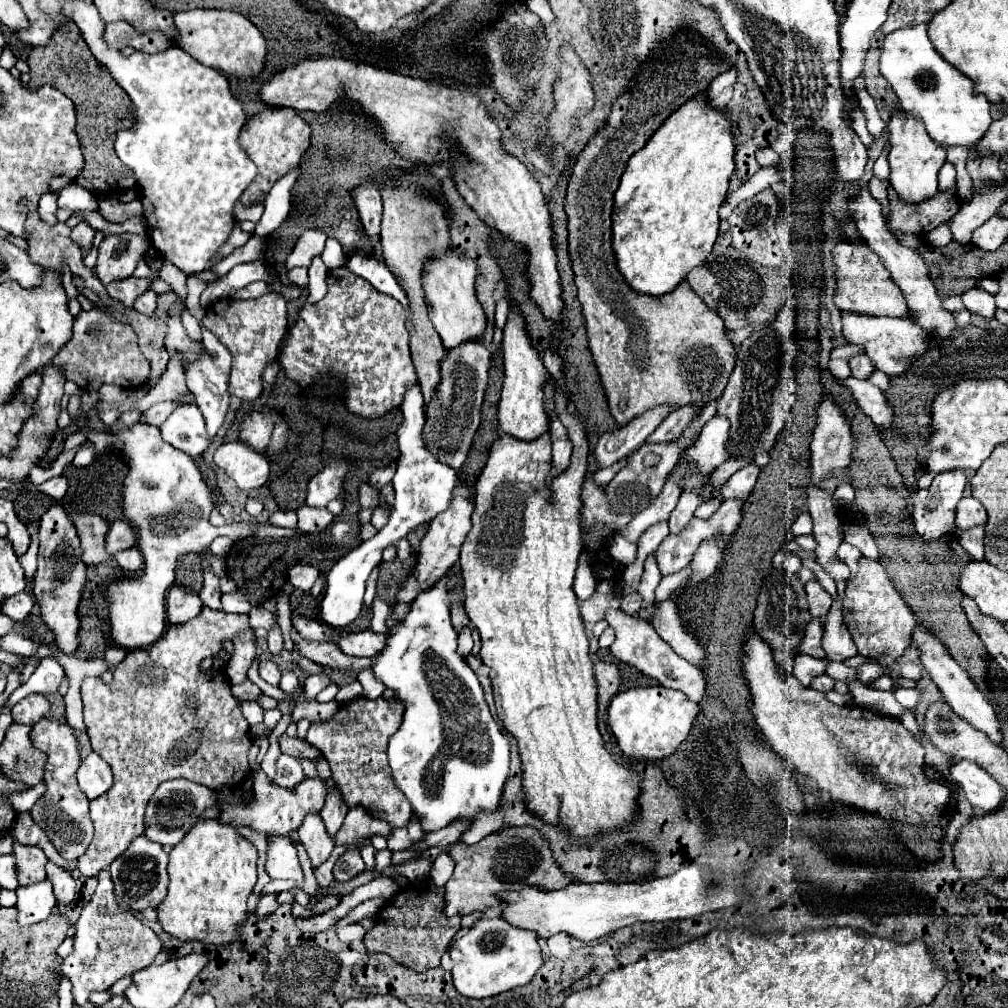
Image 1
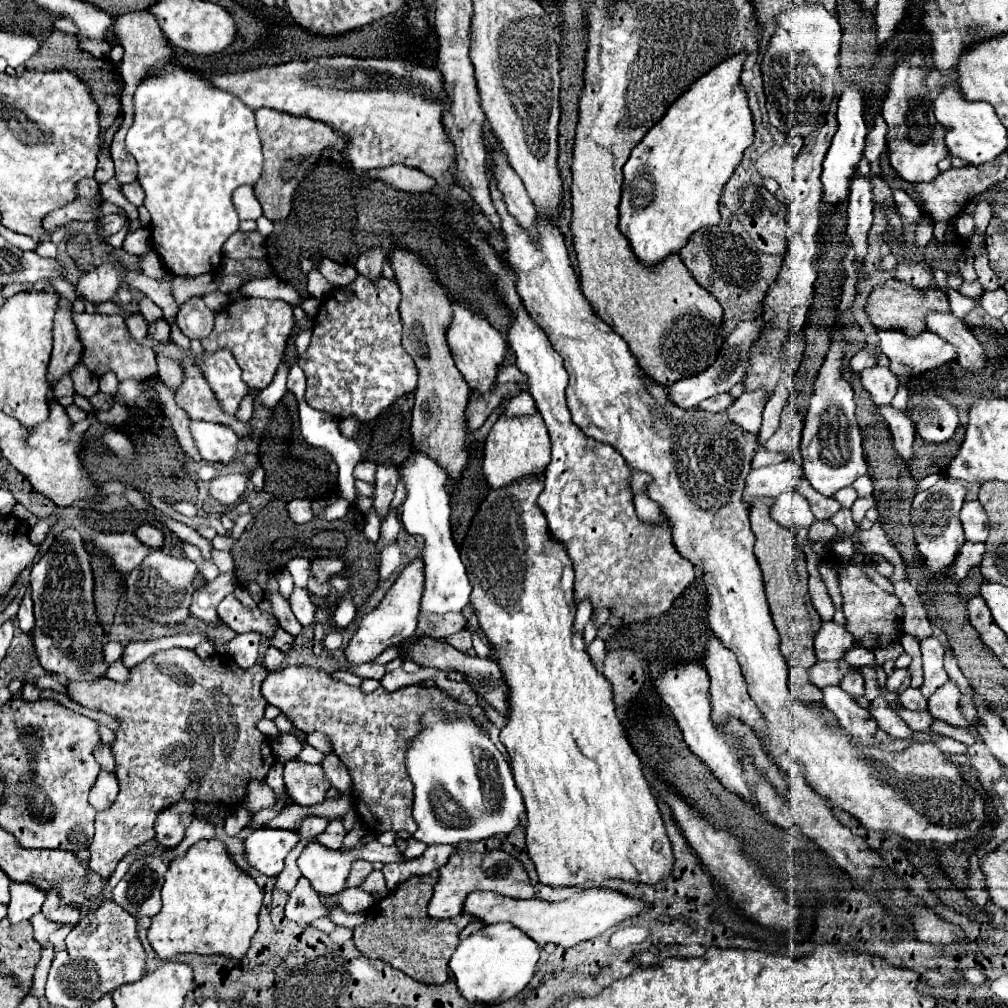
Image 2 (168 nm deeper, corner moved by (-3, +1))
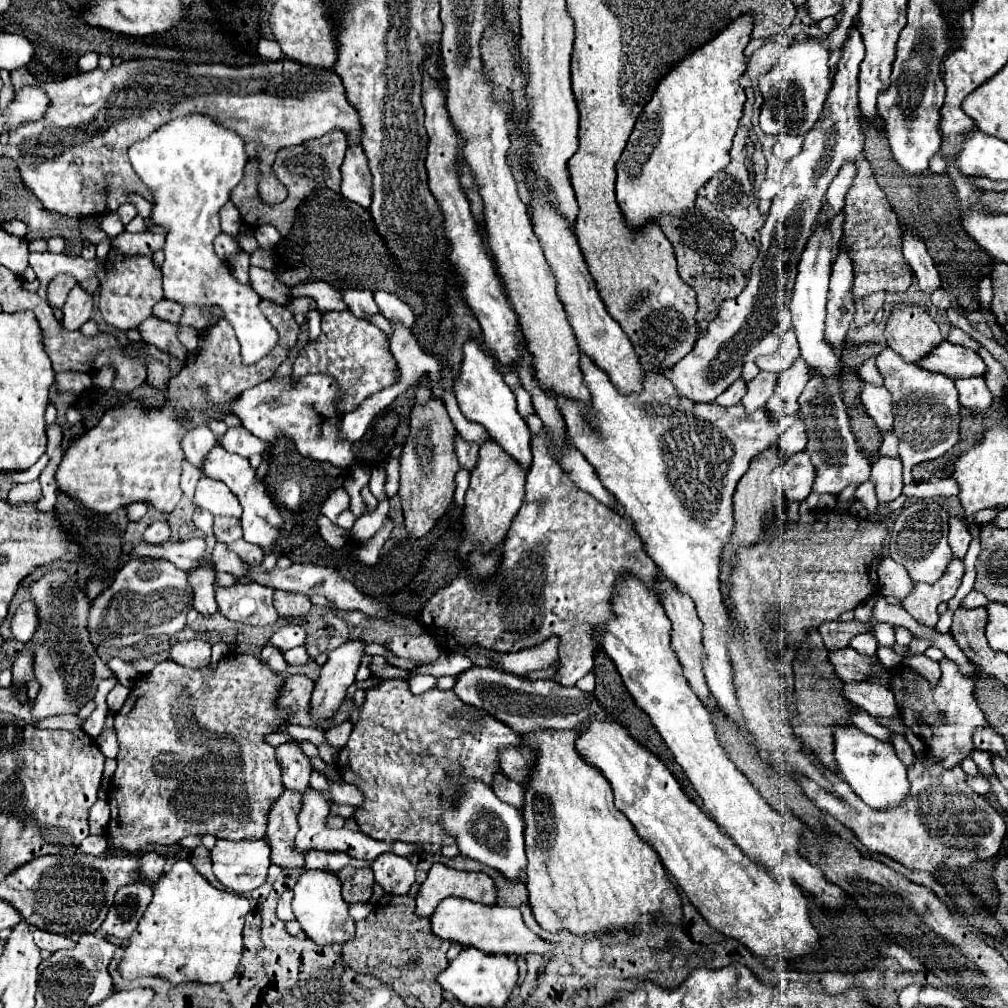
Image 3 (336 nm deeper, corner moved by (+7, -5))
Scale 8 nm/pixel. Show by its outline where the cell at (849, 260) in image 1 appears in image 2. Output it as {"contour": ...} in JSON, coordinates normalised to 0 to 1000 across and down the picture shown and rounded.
{"contour":[[[881,278],[877,284],[867,286],[867,290],[861,296],[859,308],[867,319],[869,325],[873,327],[897,327],[901,333],[911,333],[913,329],[919,329],[919,313],[921,310],[942,310],[940,294],[935,288],[911,288],[905,286],[905,282],[895,282],[893,278]]]}

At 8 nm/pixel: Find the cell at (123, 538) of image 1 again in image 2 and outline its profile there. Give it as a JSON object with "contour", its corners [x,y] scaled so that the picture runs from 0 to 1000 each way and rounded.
{"contour":[[[141,520],[141,522],[137,522],[135,526],[133,526],[133,530],[135,530],[135,534],[141,538],[141,540],[147,540],[149,544],[161,544],[161,540],[163,540],[163,536],[165,536],[165,532],[163,532],[163,528],[159,526],[159,524],[155,524],[155,522],[149,522],[149,520]]]}

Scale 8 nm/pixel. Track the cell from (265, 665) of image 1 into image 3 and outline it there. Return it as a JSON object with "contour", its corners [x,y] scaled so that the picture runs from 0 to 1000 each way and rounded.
{"contour":[[[262,641],[262,643],[260,643],[260,649],[258,649],[258,655],[260,655],[268,665],[272,665],[272,667],[276,667],[276,669],[282,669],[284,663],[286,663],[286,659],[284,659],[282,653],[280,653],[280,647],[276,647],[276,643],[272,643],[272,641]]]}

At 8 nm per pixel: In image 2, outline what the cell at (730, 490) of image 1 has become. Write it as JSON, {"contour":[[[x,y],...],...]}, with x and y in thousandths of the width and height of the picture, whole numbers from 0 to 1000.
{"contour":[[[754,442],[752,448],[750,448],[750,452],[748,452],[746,464],[770,460],[770,458],[776,458],[776,456],[780,456],[780,454],[782,454],[782,450],[778,450],[778,448],[766,448],[766,446],[760,446],[758,442]]]}

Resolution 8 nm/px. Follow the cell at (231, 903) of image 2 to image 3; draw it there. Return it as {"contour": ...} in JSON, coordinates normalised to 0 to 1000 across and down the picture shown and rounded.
{"contour":[[[177,851],[171,861],[153,877],[153,891],[147,897],[139,919],[129,929],[119,954],[123,970],[161,968],[169,976],[226,974],[236,960],[242,942],[242,911],[248,897],[232,885],[212,881],[188,853]]]}

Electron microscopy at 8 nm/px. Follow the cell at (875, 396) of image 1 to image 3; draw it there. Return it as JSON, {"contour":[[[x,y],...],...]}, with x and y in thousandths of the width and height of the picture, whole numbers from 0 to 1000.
{"contour":[[[887,452],[871,454],[865,460],[863,476],[867,478],[871,498],[889,496],[895,490],[895,458]]]}

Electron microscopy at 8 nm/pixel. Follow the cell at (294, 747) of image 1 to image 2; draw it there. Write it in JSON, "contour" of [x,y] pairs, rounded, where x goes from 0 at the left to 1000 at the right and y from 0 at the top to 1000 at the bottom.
{"contour":[[[325,748],[319,756],[321,768],[323,772],[329,776],[329,780],[337,786],[337,788],[347,788],[349,786],[349,778],[347,778],[347,768],[343,764],[343,760],[335,754],[333,748]]]}

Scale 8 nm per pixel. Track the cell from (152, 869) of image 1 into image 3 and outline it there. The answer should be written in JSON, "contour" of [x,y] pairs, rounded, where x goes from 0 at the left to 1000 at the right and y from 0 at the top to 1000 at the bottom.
{"contour":[[[131,875],[117,881],[113,897],[109,899],[109,905],[99,919],[101,925],[107,929],[127,933],[129,927],[137,921],[137,913],[141,911],[149,893],[151,879],[145,875]]]}

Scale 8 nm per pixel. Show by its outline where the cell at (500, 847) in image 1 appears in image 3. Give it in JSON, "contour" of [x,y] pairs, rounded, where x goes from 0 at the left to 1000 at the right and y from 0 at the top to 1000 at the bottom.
{"contour":[[[431,857],[413,889],[415,911],[427,911],[444,889],[462,891],[474,897],[492,897],[492,877],[480,865],[456,865]]]}

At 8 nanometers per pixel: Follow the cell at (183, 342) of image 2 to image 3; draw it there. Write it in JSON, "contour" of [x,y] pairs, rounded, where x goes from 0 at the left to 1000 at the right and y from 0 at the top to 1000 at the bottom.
{"contour":[[[234,423],[234,425],[226,425],[220,433],[218,433],[218,442],[224,444],[230,450],[236,450],[240,454],[248,454],[252,450],[260,450],[264,440],[262,437],[254,435],[252,431],[248,431],[244,425]]]}

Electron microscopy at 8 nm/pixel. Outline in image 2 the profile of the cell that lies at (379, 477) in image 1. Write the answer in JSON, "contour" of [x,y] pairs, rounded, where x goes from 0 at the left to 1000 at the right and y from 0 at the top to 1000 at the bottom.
{"contour":[[[357,456],[351,464],[351,474],[355,476],[369,476],[371,478],[371,470],[373,470],[373,460],[371,458],[363,458],[363,456]]]}

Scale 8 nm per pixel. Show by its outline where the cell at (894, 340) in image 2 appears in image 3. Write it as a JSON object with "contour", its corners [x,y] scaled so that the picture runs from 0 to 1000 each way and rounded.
{"contour":[[[940,337],[933,339],[909,361],[923,369],[938,371],[940,375],[958,375],[958,373],[978,371],[978,361],[968,349],[954,345],[950,341],[944,341]]]}

